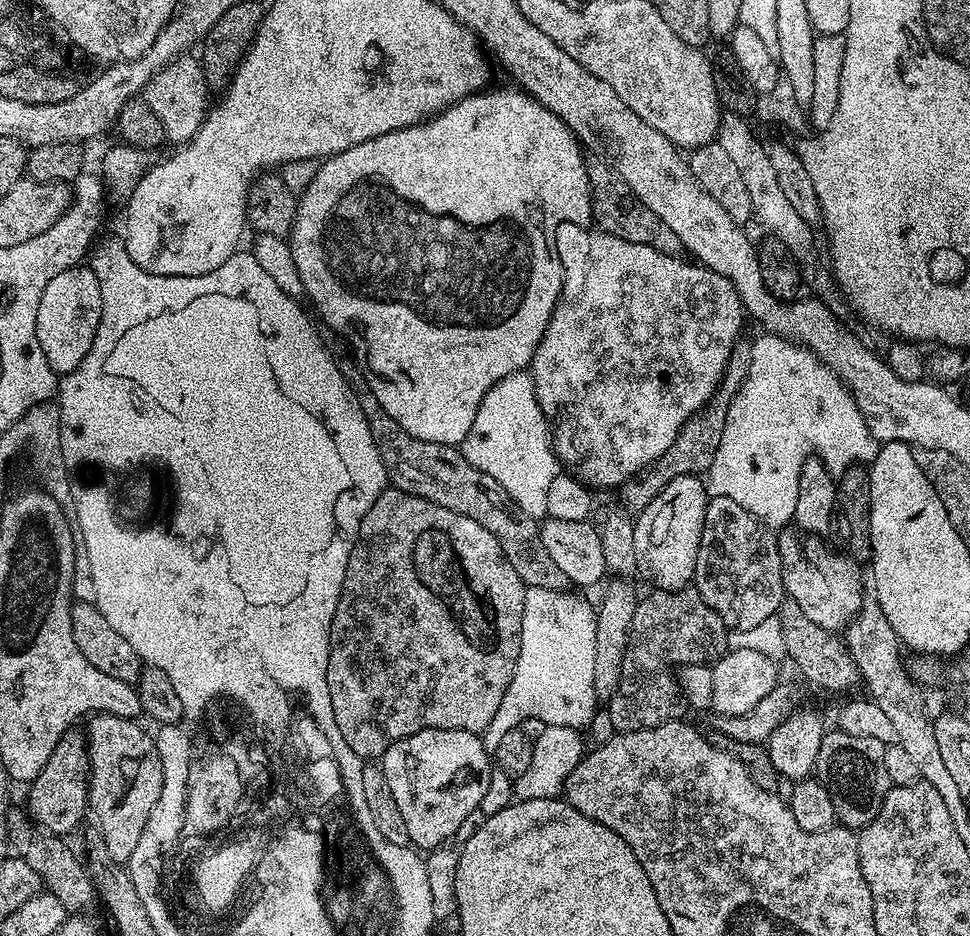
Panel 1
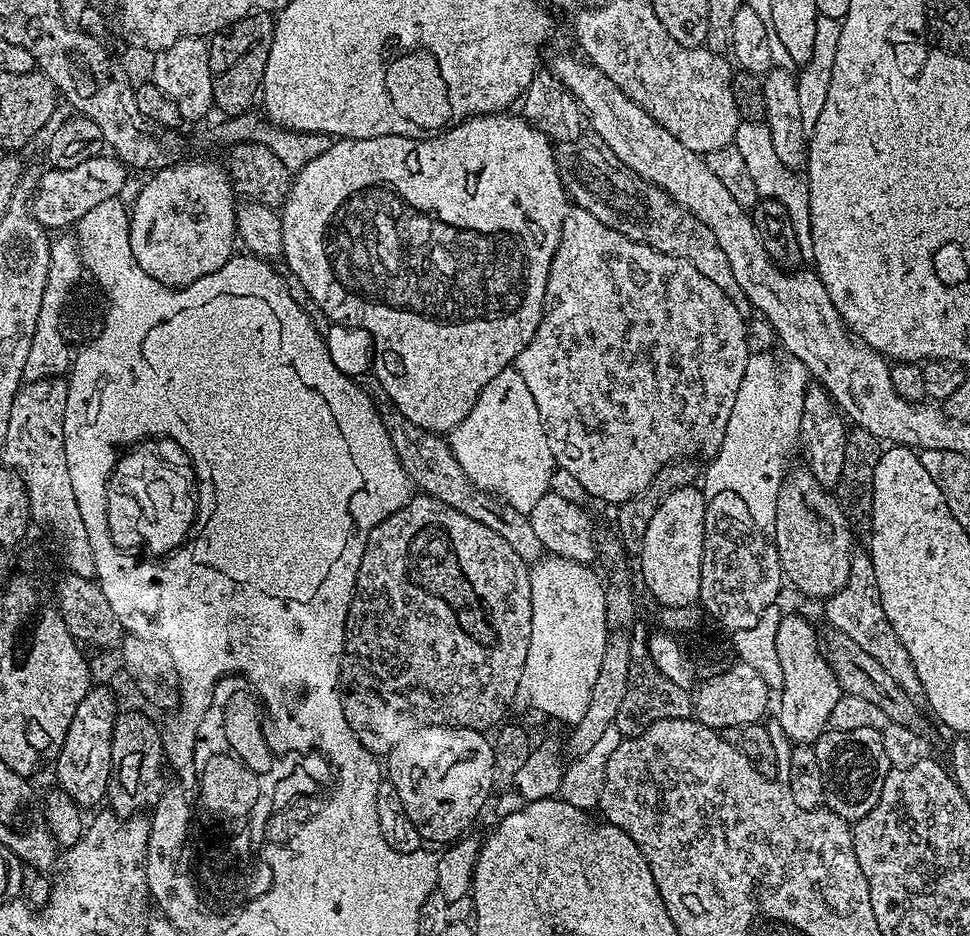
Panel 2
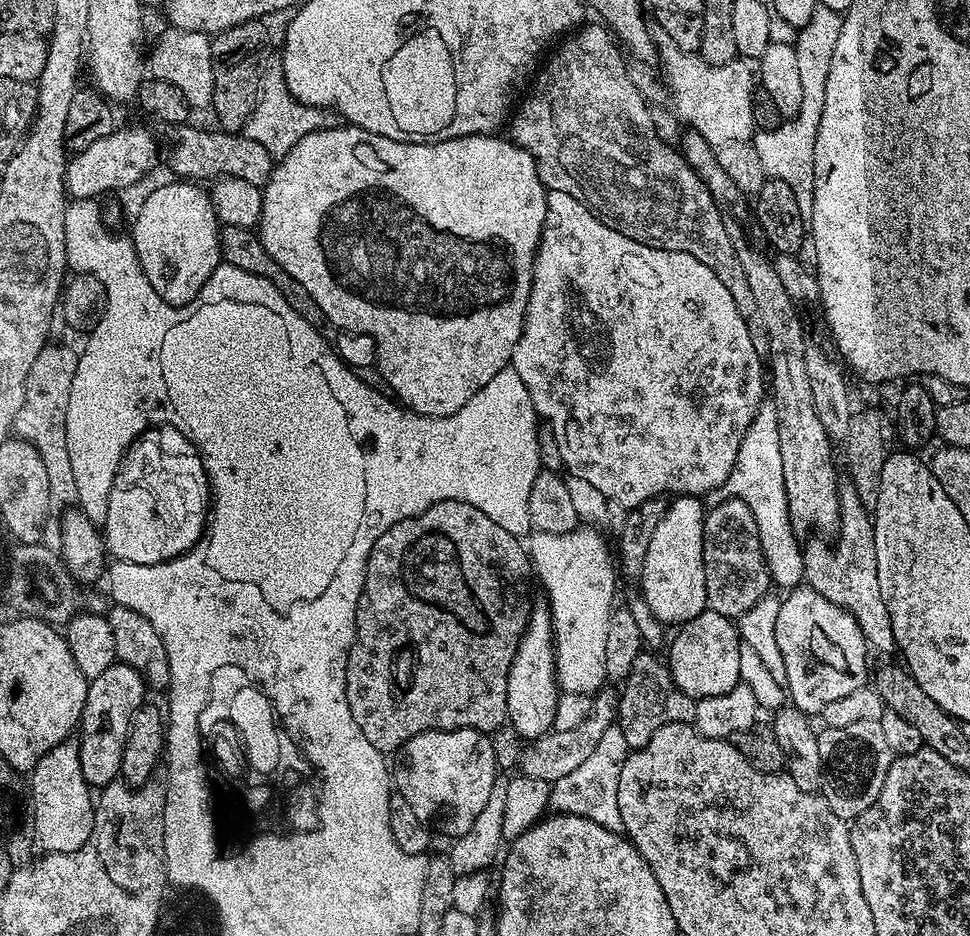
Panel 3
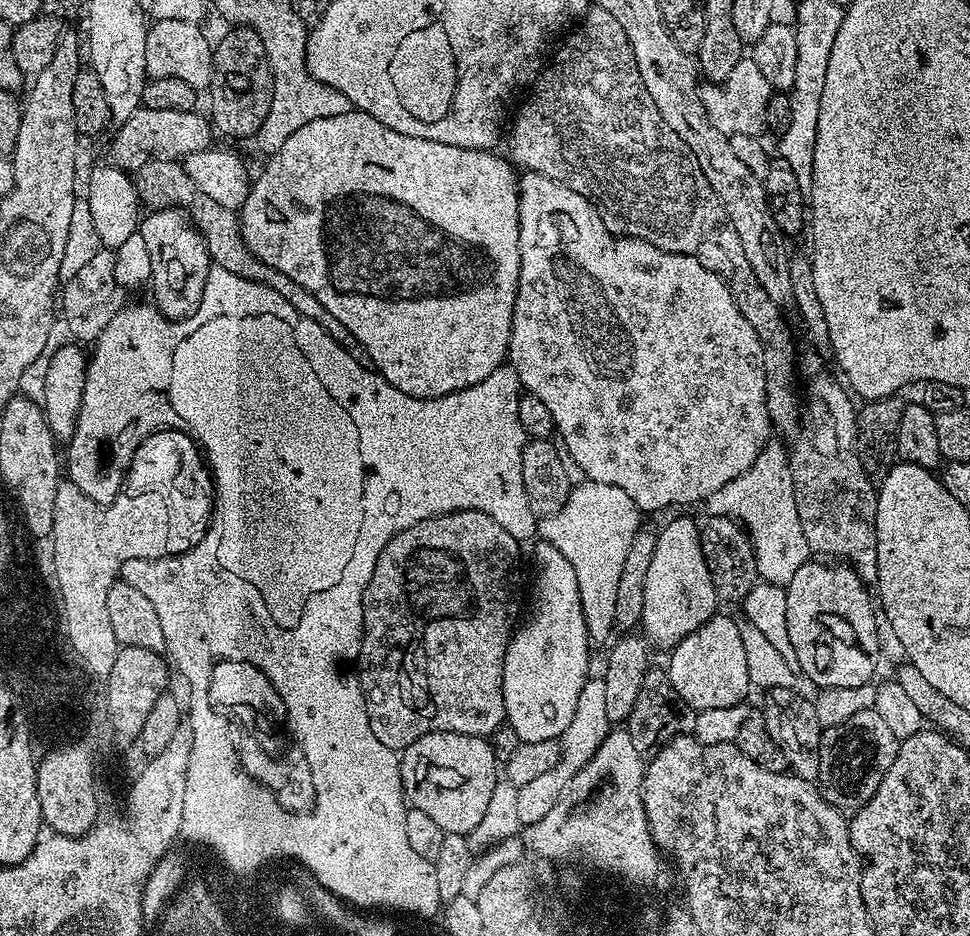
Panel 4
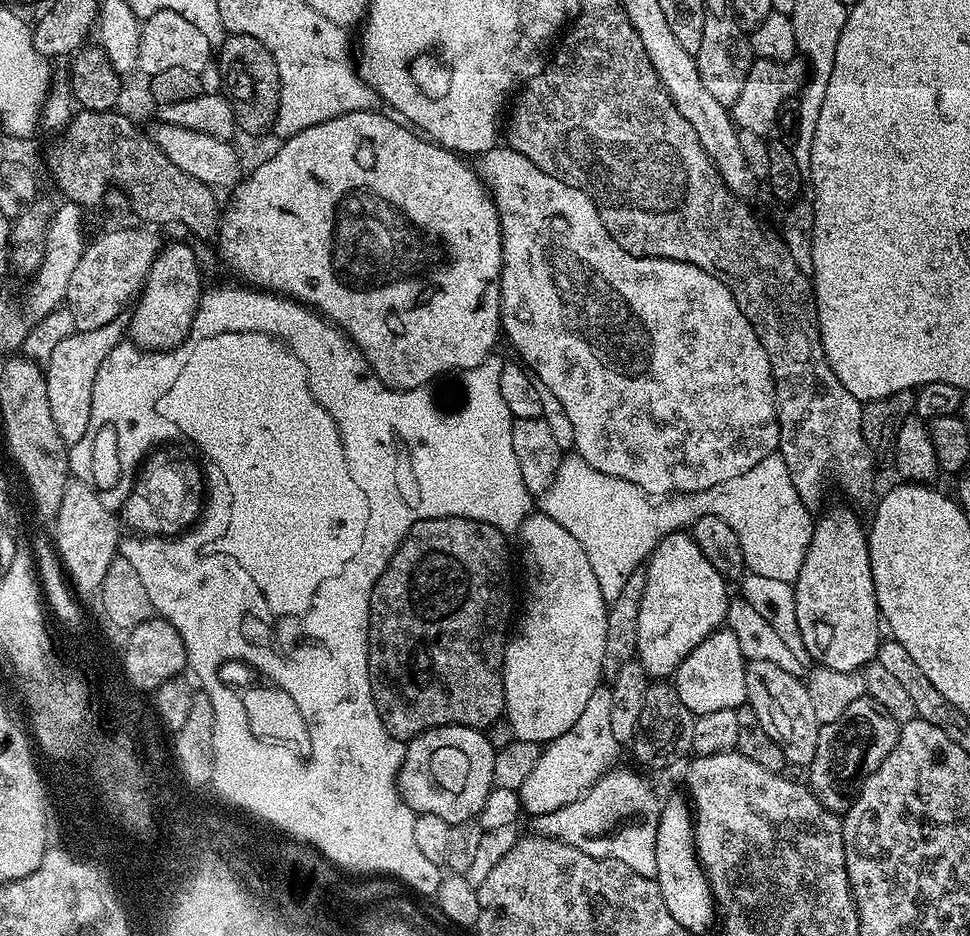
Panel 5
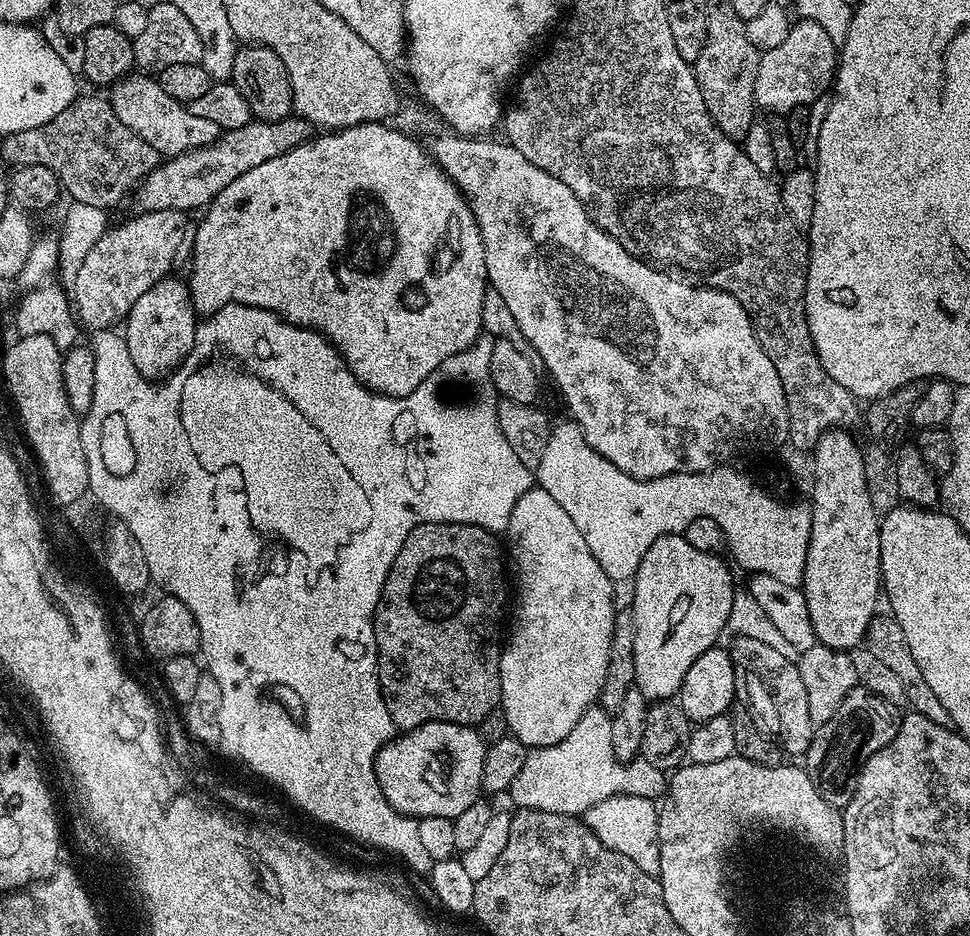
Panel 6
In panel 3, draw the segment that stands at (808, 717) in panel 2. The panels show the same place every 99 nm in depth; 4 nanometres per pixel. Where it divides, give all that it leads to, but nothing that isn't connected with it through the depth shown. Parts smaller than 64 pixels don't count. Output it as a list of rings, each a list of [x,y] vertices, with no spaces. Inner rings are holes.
[[[797,586],[781,599],[778,622],[774,622],[774,638],[778,638],[778,650],[782,650],[782,662],[786,666],[783,683],[791,707],[800,712],[823,713],[830,702],[865,687],[870,653],[868,641],[845,608],[814,589]]]

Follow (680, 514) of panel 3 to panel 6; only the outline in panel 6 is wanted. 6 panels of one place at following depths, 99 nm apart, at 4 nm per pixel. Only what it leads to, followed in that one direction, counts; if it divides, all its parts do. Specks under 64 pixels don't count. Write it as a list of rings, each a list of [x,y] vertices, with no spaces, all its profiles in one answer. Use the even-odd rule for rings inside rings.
[[[683,534],[658,538],[658,542],[654,542],[654,546],[650,546],[650,550],[646,550],[646,555],[642,557],[642,562],[638,566],[636,575],[630,584],[630,587],[632,587],[630,611],[634,622],[634,674],[636,675],[634,686],[644,695],[645,700],[649,702],[672,700],[679,693],[682,682],[686,678],[686,673],[690,671],[690,666],[694,666],[694,661],[700,655],[706,654],[706,650],[717,647],[719,640],[716,639],[726,632],[728,619],[730,618],[731,602],[734,600],[737,589],[732,586],[731,570],[718,557],[719,555],[716,552],[703,552],[694,546],[690,546],[690,542]]]

